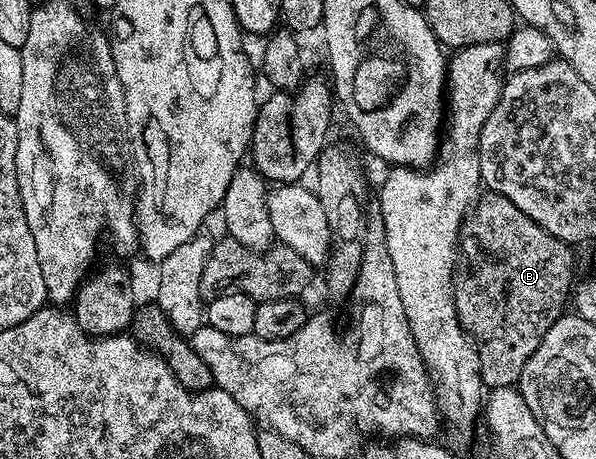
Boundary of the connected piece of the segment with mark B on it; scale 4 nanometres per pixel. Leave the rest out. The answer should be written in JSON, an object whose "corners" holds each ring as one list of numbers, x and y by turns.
{"corners":[[483,193,480,194,479,200,476,201,474,207,467,212,467,218,463,221,463,228,459,231,457,251,461,256,461,266,456,270,453,280,455,285,455,308,461,325,475,342,475,347,479,351,478,360,481,362,481,377,484,386,492,390,516,386,522,380,524,367,528,363,529,357,533,357,533,353,537,353,537,345,541,345,545,333,549,333,549,325,553,325,564,315,566,307,563,306,566,303,568,306,569,296,573,291,571,278,575,275,575,255,571,252,574,251,572,244,561,241,557,237,553,237,553,233,541,229,541,225,537,225,537,221,533,221,533,217,525,217,525,213,521,213,521,209,517,209,517,205,513,205,513,201,509,201,509,197,501,197,494,193]]}

